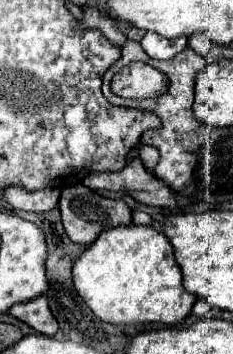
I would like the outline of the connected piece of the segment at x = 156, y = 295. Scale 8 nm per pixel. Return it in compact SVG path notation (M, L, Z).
M119 226L99 234L73 264L73 282L91 312L111 324L181 324L197 296L183 290L169 240L149 226Z

